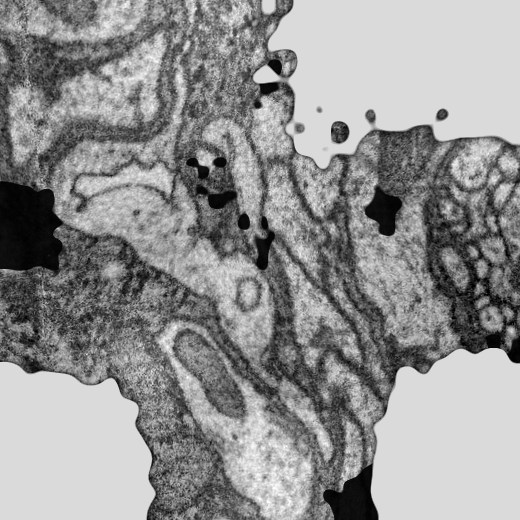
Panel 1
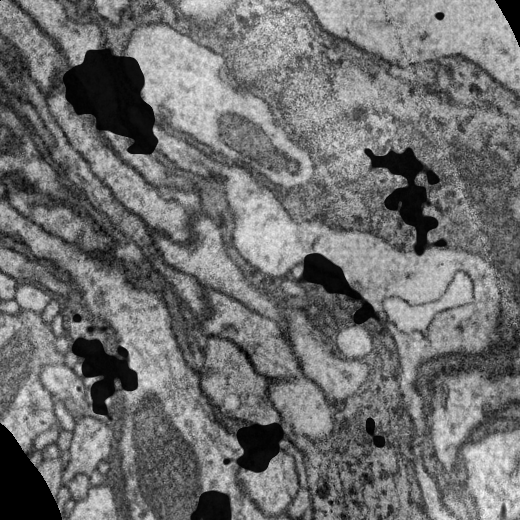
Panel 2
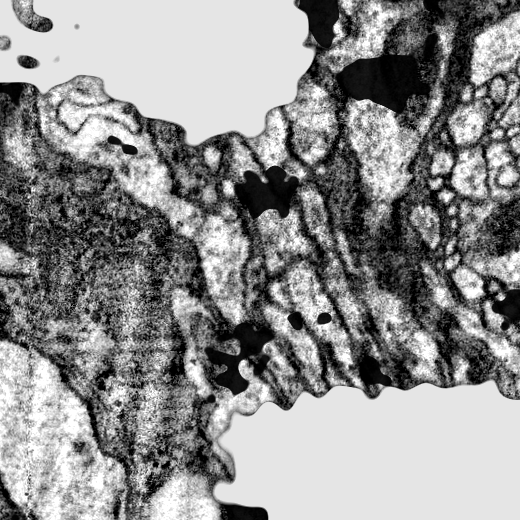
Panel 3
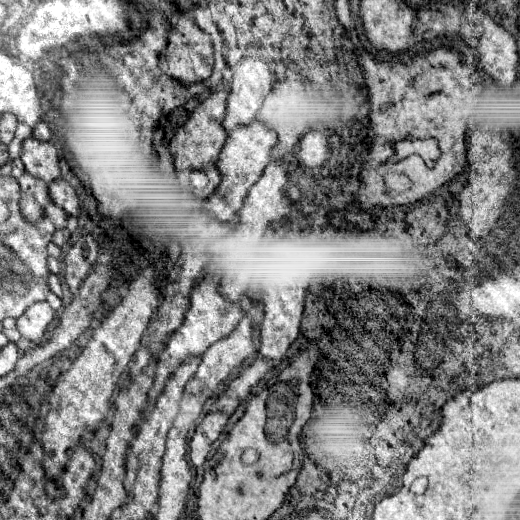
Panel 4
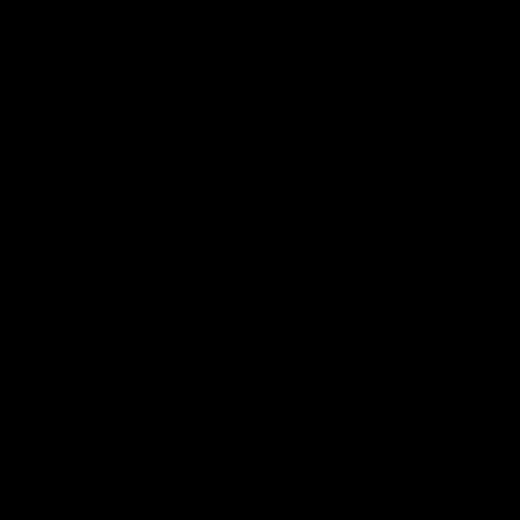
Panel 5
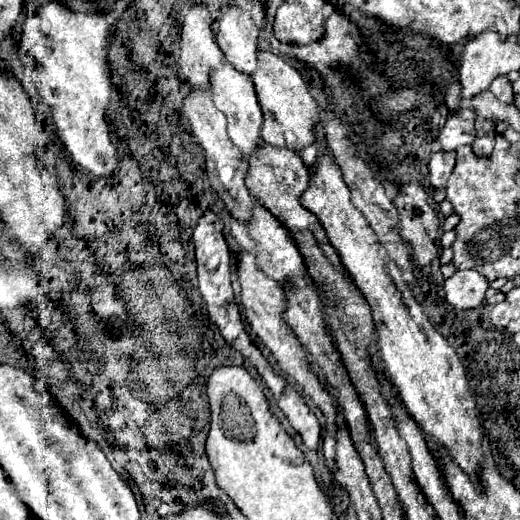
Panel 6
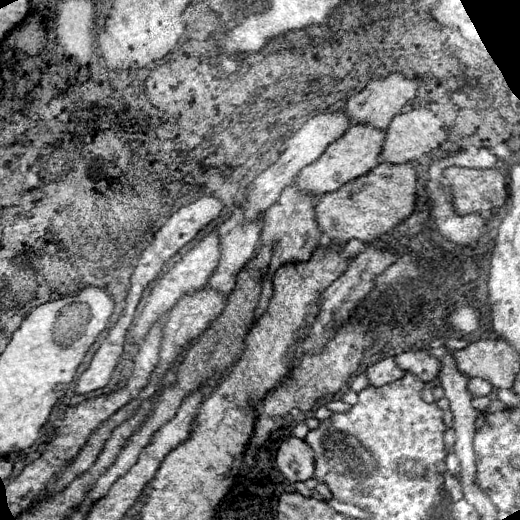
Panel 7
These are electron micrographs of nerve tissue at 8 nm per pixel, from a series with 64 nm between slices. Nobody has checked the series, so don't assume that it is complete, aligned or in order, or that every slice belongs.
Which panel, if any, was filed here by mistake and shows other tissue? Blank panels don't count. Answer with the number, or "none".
none

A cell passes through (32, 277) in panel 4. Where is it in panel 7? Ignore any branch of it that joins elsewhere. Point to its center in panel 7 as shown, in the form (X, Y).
(386, 454)

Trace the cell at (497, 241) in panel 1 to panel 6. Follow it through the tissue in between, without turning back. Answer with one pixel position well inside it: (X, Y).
(482, 147)

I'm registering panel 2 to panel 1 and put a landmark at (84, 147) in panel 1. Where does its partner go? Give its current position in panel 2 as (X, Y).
(471, 331)

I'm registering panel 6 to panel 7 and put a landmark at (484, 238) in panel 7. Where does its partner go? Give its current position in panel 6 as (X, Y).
(349, 26)

